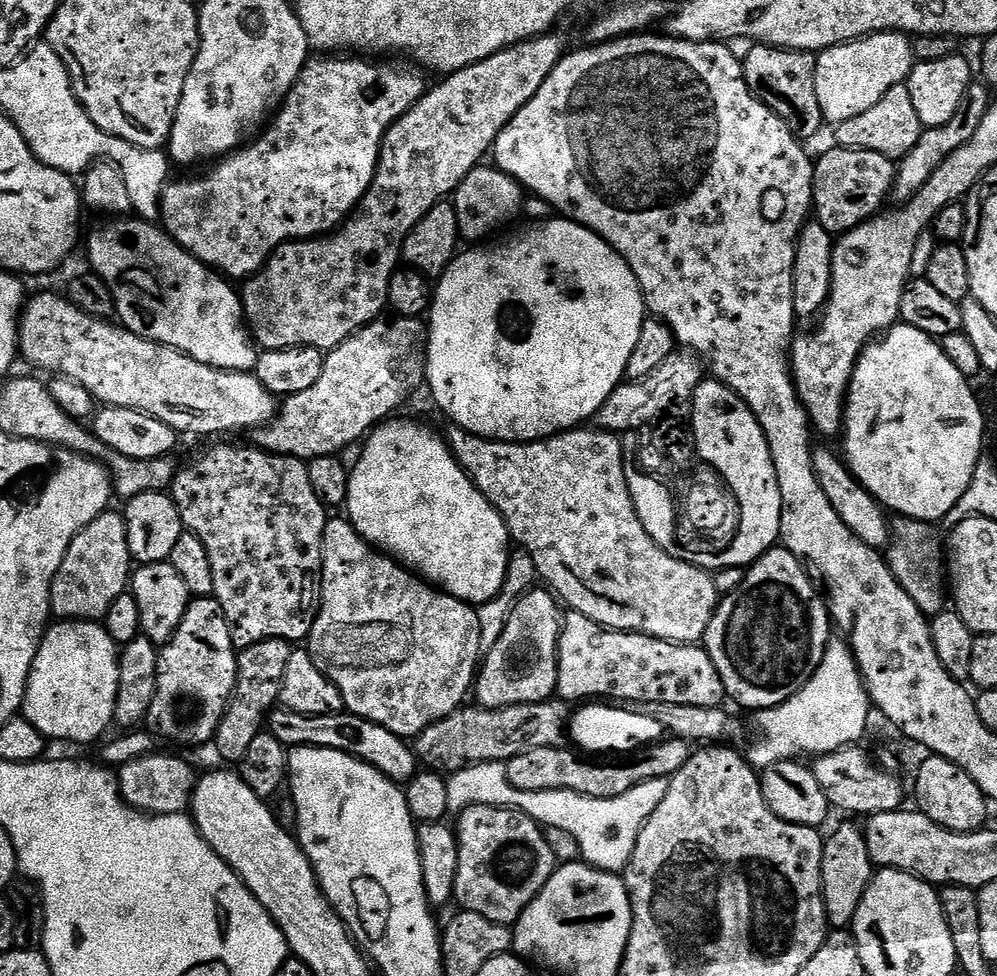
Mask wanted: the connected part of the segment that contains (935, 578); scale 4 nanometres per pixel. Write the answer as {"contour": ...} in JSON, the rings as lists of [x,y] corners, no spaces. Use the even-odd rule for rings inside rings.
{"contour":[[[897,519],[890,528],[894,539],[886,548],[889,570],[894,573],[896,581],[906,590],[906,594],[914,598],[914,606],[918,606],[918,610],[922,610],[929,618],[945,611],[950,600],[946,591],[945,545],[942,536],[940,538],[932,528],[935,527],[927,520]]]}

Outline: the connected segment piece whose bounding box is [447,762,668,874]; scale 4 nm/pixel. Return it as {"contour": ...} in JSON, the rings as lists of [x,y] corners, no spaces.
{"contour":[[[503,763],[472,764],[447,777],[450,790],[449,813],[459,814],[471,804],[499,804],[518,808],[541,826],[562,827],[574,834],[580,847],[580,855],[594,868],[613,874],[623,873],[634,854],[638,834],[642,826],[658,810],[658,802],[666,798],[668,780],[647,780],[626,794],[614,798],[594,798],[577,792],[546,790],[545,792],[523,792],[507,783],[508,770]]]}

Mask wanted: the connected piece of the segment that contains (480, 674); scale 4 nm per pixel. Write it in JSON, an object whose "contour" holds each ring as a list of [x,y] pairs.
{"contour":[[[536,586],[525,592],[513,605],[502,636],[483,657],[474,681],[475,703],[481,708],[505,708],[553,699],[561,623],[562,608],[551,591]]]}

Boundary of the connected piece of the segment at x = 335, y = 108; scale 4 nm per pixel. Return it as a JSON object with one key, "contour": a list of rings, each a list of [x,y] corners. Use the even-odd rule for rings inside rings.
{"contour":[[[324,54],[319,58],[309,59],[300,71],[300,77],[296,79],[294,86],[285,96],[284,103],[280,105],[275,113],[274,119],[255,139],[237,148],[236,151],[229,152],[219,162],[213,163],[211,165],[212,172],[206,173],[205,176],[196,176],[193,180],[173,179],[168,187],[164,189],[164,196],[160,199],[160,214],[165,233],[171,236],[176,243],[181,244],[190,255],[197,256],[209,268],[231,278],[233,281],[240,280],[239,282],[244,282],[247,281],[249,276],[256,275],[267,264],[268,259],[272,257],[272,253],[281,244],[286,244],[289,240],[310,240],[325,234],[331,234],[349,216],[353,215],[359,209],[361,200],[368,192],[368,187],[372,185],[372,179],[380,161],[380,148],[384,145],[384,135],[388,133],[394,121],[402,118],[402,114],[406,114],[422,99],[430,87],[430,81],[424,77],[426,75],[425,69],[415,62],[404,62],[408,64],[367,64],[364,61],[367,59],[364,58],[344,59],[348,58],[341,58],[336,54]]]}

